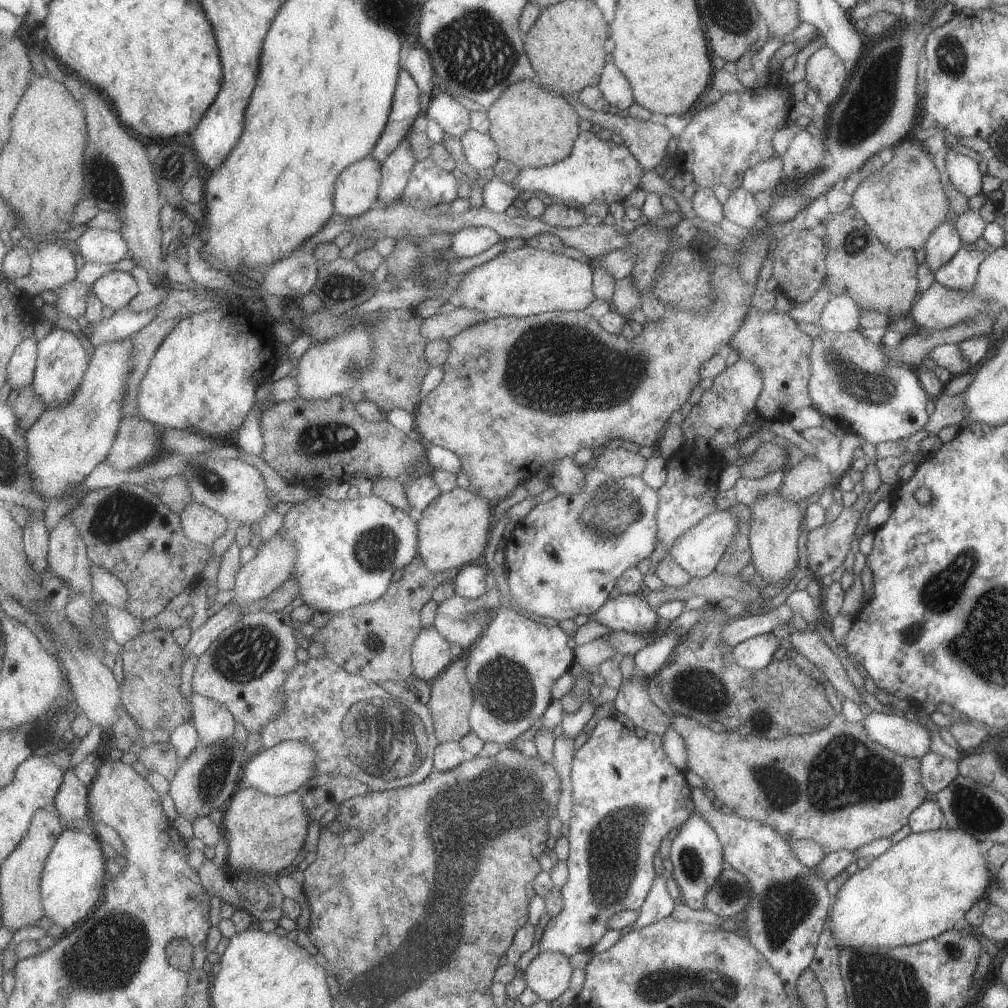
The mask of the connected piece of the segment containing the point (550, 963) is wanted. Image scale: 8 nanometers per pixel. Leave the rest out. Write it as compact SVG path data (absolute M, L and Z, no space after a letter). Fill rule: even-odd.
M541 951L526 970L527 984L539 996L539 999L552 1003L569 991L572 984L572 971L576 967L577 965L573 964L566 954Z

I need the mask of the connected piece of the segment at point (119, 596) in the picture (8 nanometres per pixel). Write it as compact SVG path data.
M94 564L92 570L95 593L99 598L110 605L127 609L131 595L125 583L101 565Z

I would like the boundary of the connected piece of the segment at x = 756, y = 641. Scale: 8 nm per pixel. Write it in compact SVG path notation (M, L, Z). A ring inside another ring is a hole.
M773 633L762 634L738 644L732 655L741 668L756 671L767 668L773 654L780 648L780 639Z

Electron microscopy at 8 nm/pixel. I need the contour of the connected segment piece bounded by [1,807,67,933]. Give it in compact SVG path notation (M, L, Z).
M53 808L41 809L35 817L32 829L24 838L21 846L1 866L3 872L4 925L14 933L24 926L32 926L47 916L43 902L43 877L48 860L59 844L60 838L67 832L64 822Z

